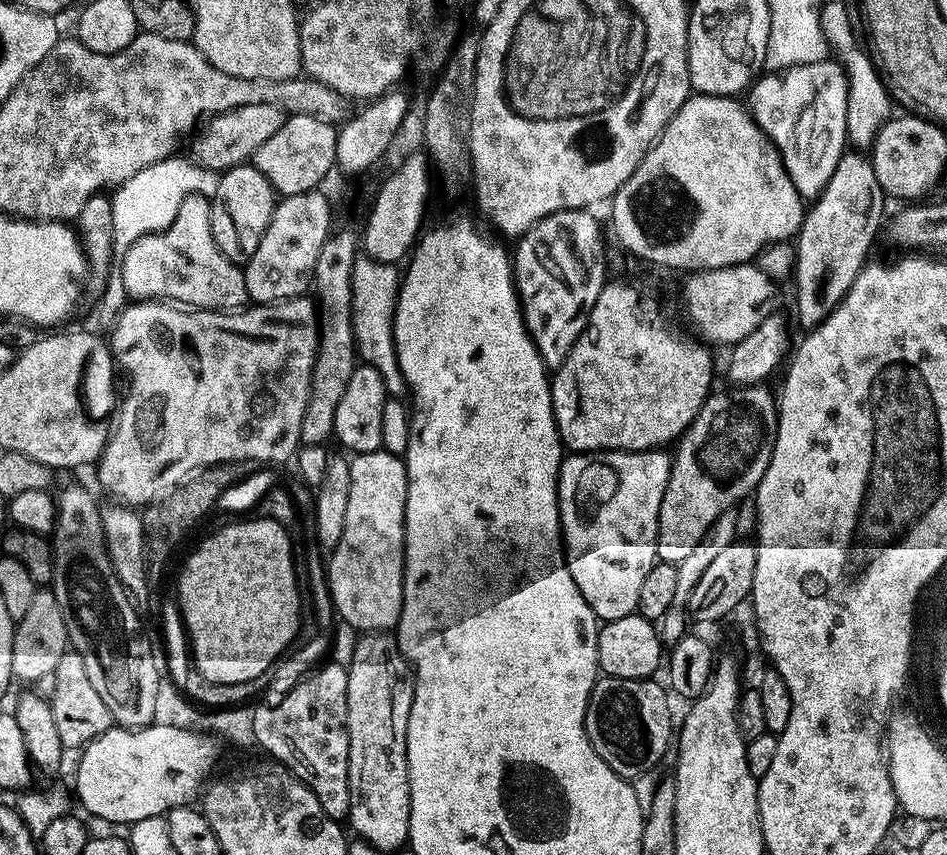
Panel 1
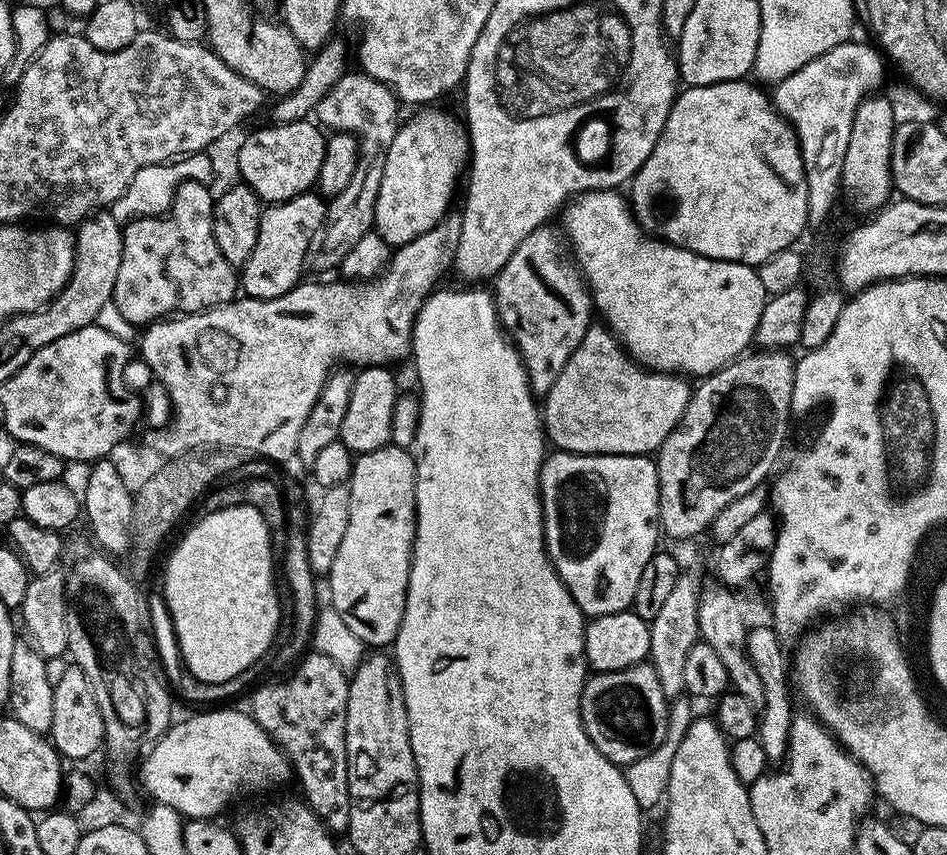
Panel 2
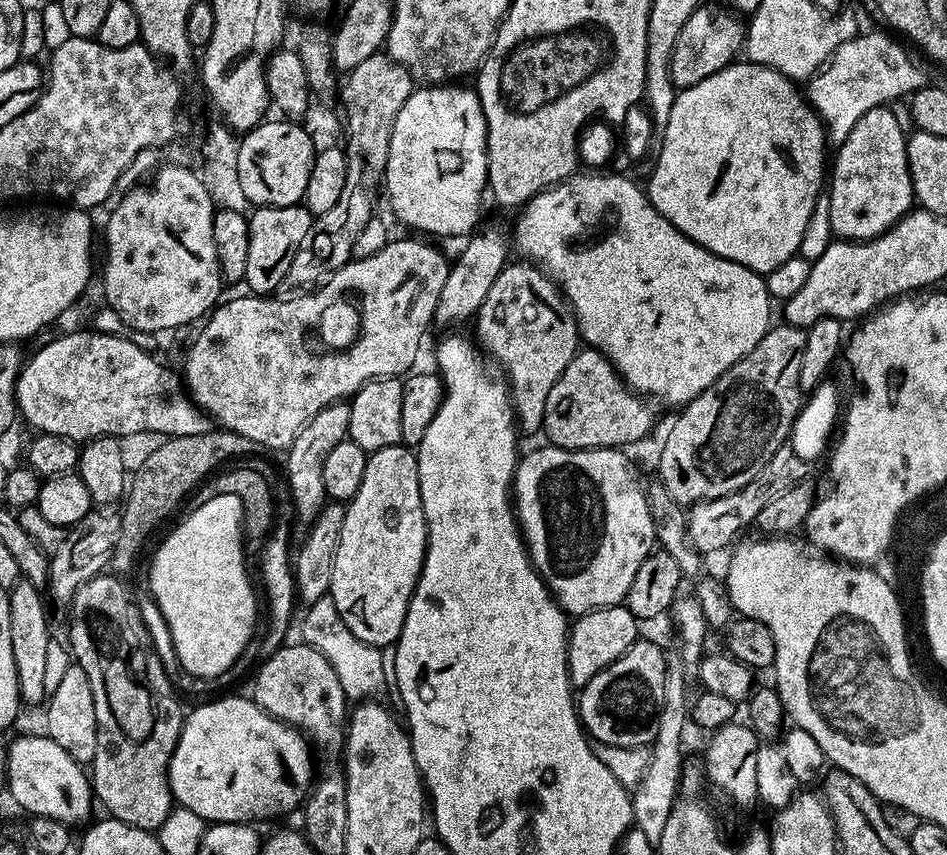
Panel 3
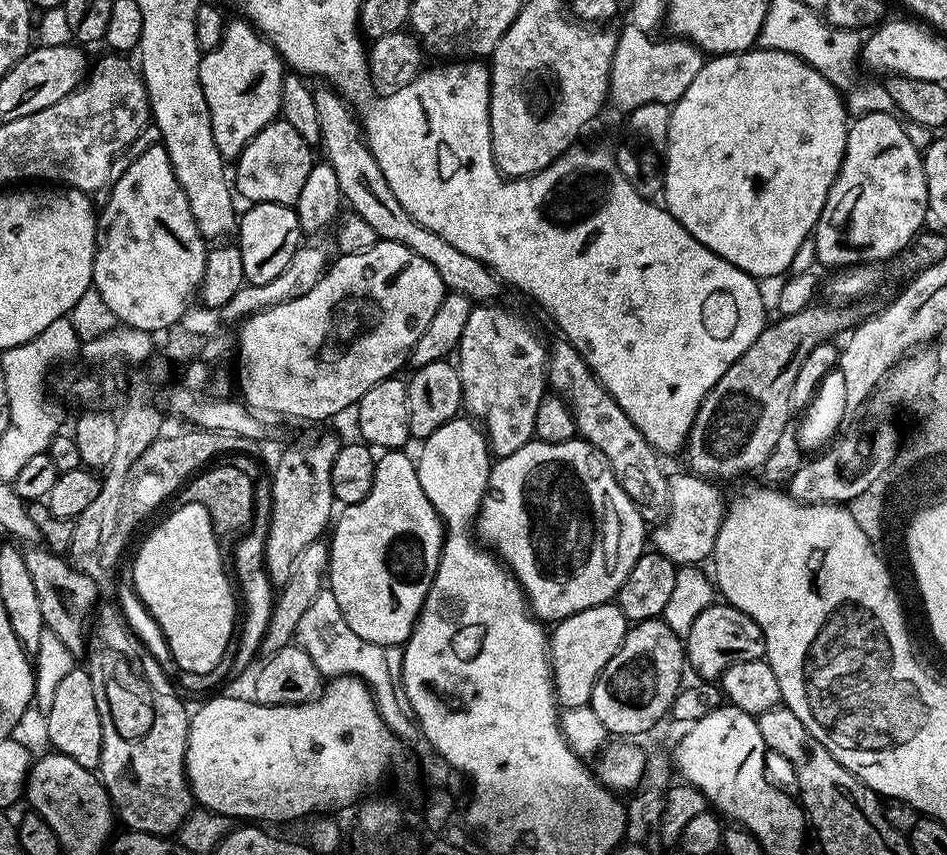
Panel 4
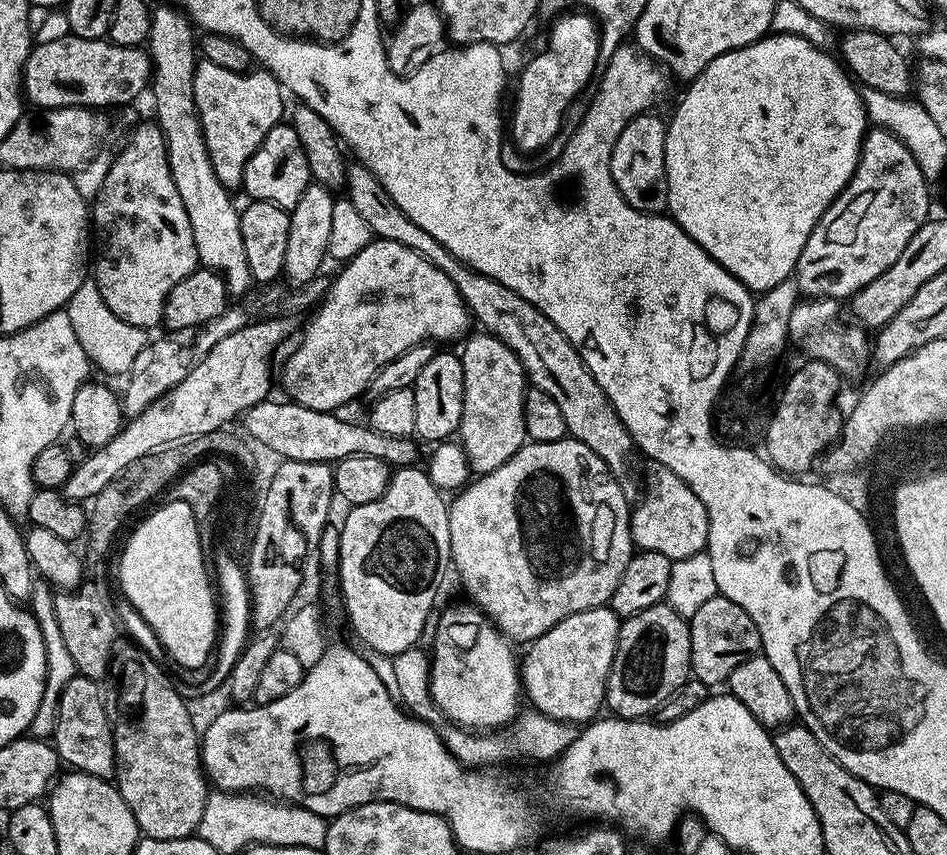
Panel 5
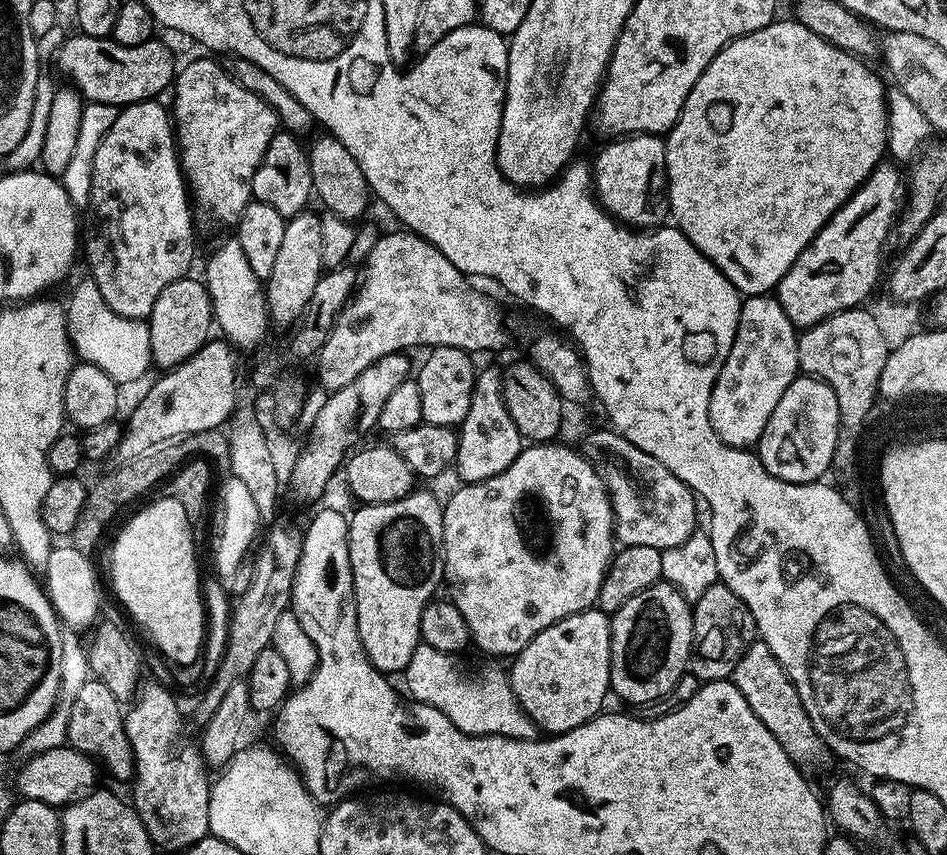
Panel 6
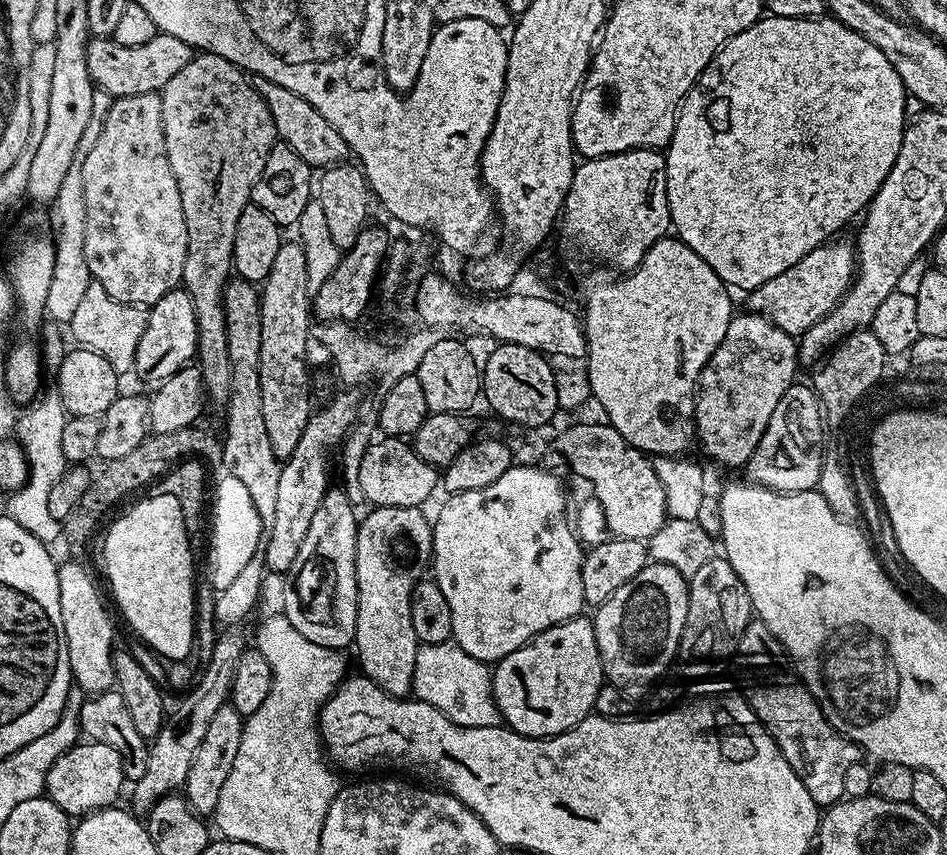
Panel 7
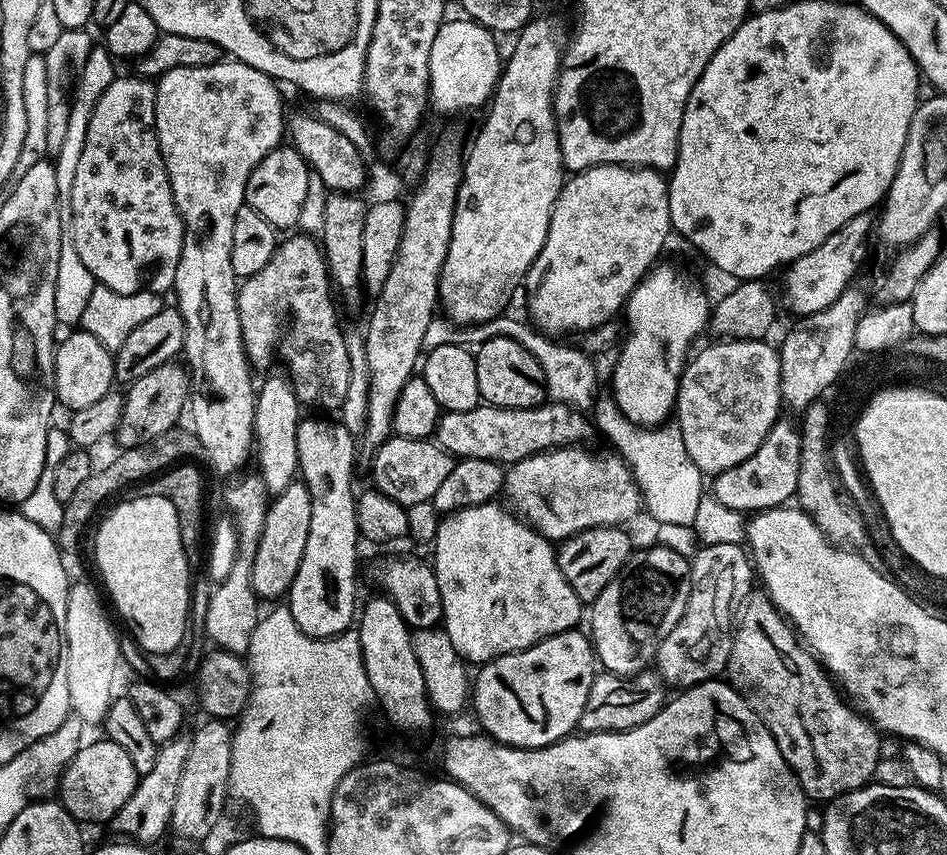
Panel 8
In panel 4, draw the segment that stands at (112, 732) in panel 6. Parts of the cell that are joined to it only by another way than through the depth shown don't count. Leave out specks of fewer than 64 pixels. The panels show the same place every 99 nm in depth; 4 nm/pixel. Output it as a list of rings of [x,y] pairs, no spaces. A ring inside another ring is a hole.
[[[77,666],[58,682],[54,703],[46,713],[48,740],[51,747],[66,758],[74,758],[78,766],[99,769],[102,758],[102,718],[98,718],[98,702],[94,702],[94,682],[87,667]]]

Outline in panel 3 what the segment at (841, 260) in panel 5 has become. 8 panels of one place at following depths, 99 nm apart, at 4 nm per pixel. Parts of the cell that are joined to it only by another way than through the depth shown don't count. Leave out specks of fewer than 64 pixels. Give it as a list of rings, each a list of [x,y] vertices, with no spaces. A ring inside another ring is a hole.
[[[881,106],[866,110],[854,130],[835,149],[836,161],[830,164],[830,183],[826,195],[830,198],[830,226],[833,233],[842,240],[872,240],[890,230],[899,220],[913,211],[912,175],[908,165],[908,142],[906,128],[899,124],[893,109]]]

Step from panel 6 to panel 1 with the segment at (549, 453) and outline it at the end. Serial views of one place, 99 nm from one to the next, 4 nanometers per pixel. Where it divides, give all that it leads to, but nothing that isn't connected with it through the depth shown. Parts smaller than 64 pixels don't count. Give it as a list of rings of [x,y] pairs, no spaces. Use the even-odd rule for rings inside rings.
[[[667,451],[646,452],[578,452],[565,455],[560,463],[558,502],[560,503],[560,533],[564,535],[564,557],[574,578],[574,586],[582,590],[582,598],[594,610],[597,621],[626,618],[638,609],[638,593],[646,574],[658,562],[658,510],[666,482],[670,478],[672,458]]]

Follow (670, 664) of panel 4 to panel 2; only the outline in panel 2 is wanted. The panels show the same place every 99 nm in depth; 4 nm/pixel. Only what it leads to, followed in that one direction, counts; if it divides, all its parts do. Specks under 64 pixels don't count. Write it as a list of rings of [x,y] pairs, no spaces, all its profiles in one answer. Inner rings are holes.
[[[651,663],[635,664],[617,672],[598,672],[584,681],[580,717],[586,734],[611,764],[627,766],[649,755],[667,734],[670,700],[664,696]]]

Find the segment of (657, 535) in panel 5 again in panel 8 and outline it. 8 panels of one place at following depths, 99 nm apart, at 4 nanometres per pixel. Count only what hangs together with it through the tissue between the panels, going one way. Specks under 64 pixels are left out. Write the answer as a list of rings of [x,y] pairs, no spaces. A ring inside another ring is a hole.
[[[584,446],[549,448],[509,465],[505,471],[503,493],[512,499],[511,507],[527,523],[553,542],[566,541],[582,530],[598,526],[627,525],[627,520],[634,519],[639,512],[641,514],[642,495],[627,462],[619,454],[611,455],[591,456]]]

